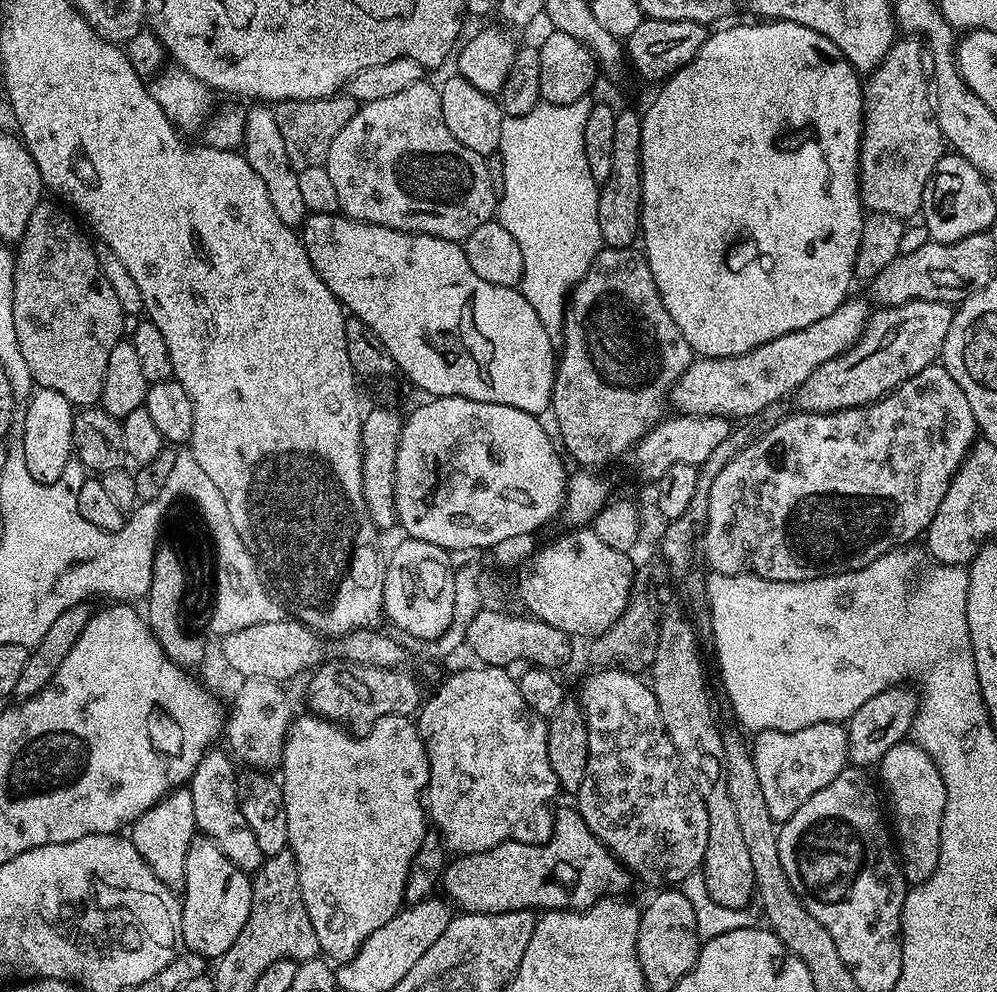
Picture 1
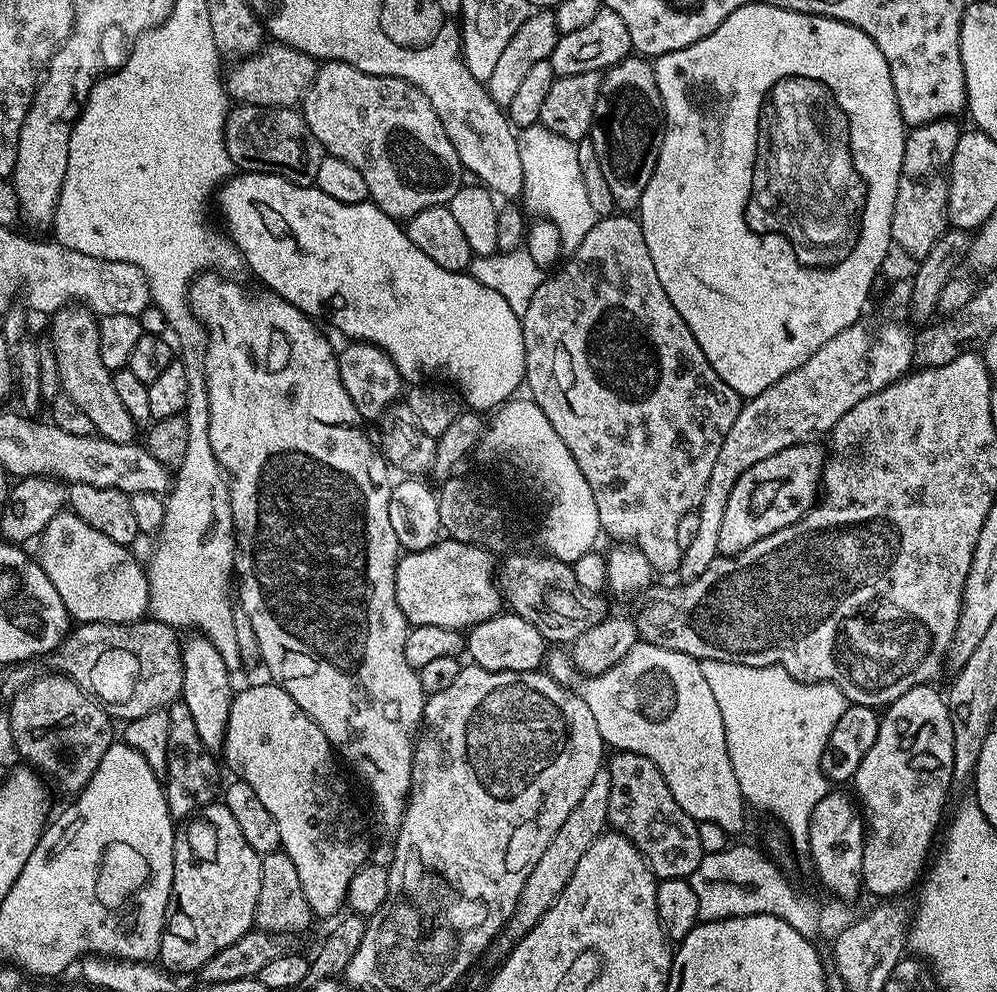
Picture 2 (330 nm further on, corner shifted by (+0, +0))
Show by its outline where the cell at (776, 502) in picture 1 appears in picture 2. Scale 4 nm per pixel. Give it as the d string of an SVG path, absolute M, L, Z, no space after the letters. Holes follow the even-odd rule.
M819 443L795 444L762 462L754 462L730 490L722 530L718 533L721 556L737 556L742 550L754 546L762 538L801 520L818 499L826 452Z

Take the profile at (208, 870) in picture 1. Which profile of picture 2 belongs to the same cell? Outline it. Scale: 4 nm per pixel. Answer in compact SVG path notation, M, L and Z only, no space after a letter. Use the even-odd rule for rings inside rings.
M223 802L208 804L177 831L172 893L158 957L165 969L195 973L218 950L226 950L242 934L253 931L261 859L250 842L242 838L234 814Z

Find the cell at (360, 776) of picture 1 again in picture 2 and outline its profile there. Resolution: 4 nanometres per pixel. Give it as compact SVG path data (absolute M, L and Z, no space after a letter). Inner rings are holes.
M275 682L256 684L253 688L244 688L235 693L230 706L230 718L224 735L222 760L237 780L244 780L258 794L262 806L274 814L278 822L280 847L294 862L298 870L298 879L302 882L302 894L310 906L313 917L332 916L341 907L345 907L350 890L350 878L364 864L369 863L368 840L364 837L364 828L348 801L348 788L340 777L341 765L332 750L331 742L322 734L322 730Z

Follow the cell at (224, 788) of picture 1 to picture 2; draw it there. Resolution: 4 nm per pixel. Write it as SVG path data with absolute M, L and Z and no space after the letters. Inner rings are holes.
M192 634L189 640L183 641L180 649L180 657L184 663L184 681L182 682L182 702L190 710L190 715L194 718L194 727L198 729L198 738L208 748L209 752L216 754L224 747L224 735L226 726L230 718L230 706L234 695L232 680L228 677L229 661L224 659L220 651L214 650L214 642L210 642L204 636Z

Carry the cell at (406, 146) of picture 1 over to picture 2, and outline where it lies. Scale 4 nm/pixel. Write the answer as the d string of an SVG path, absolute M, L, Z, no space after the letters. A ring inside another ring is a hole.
M329 60L316 69L316 81L302 101L302 115L327 155L342 158L354 170L362 170L368 200L395 220L404 222L427 208L446 206L461 188L464 167L450 138L446 138L446 130L442 130L438 114L426 94L402 78L366 74L341 60Z

